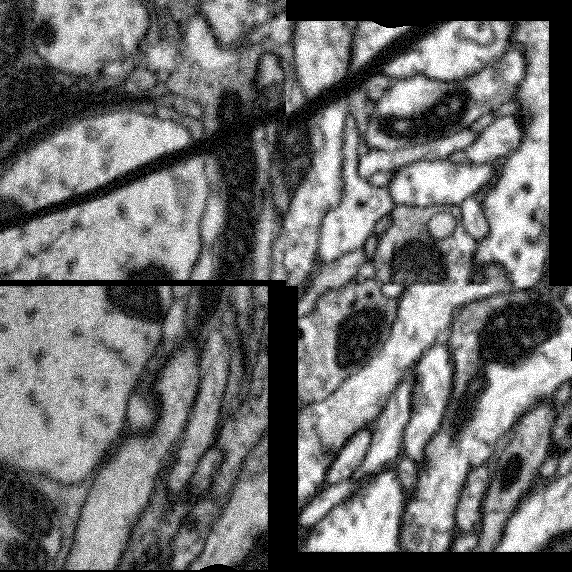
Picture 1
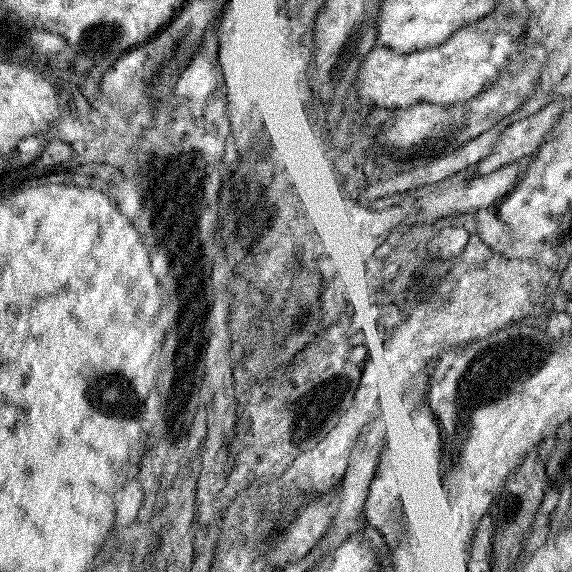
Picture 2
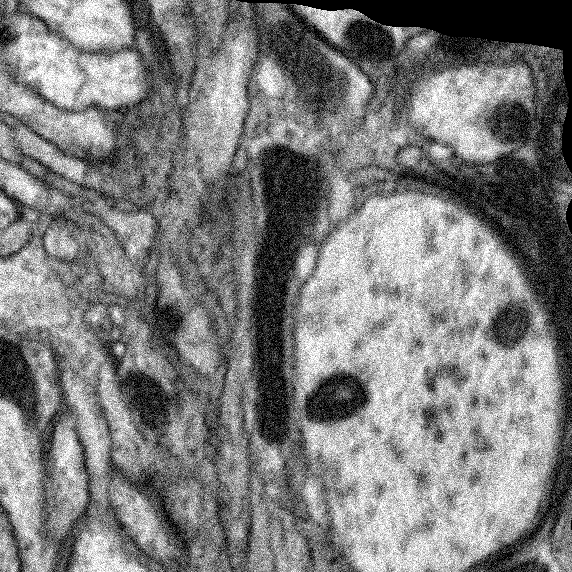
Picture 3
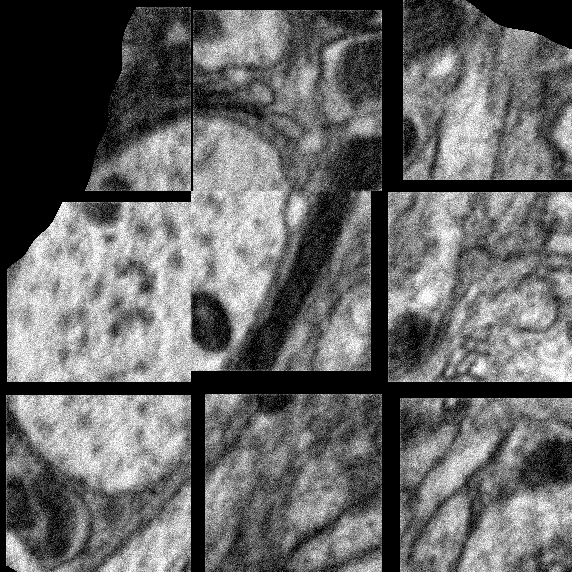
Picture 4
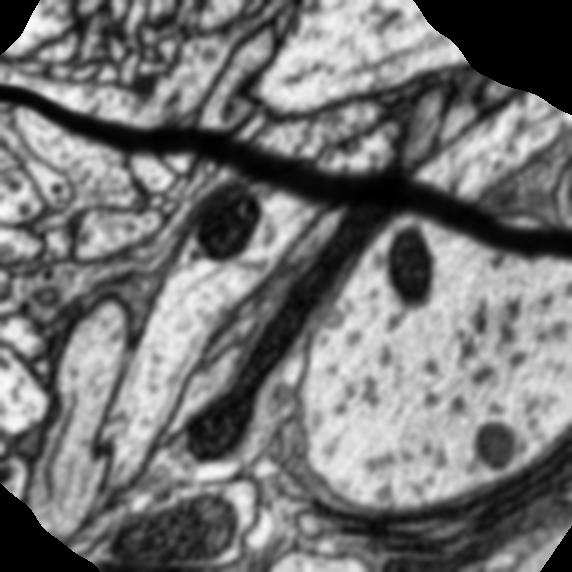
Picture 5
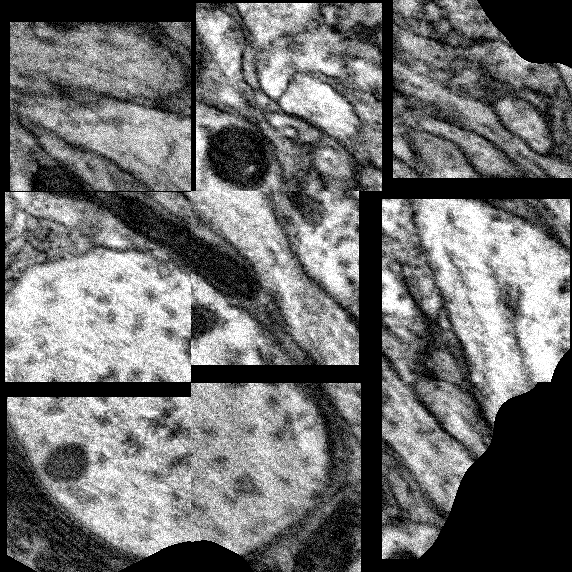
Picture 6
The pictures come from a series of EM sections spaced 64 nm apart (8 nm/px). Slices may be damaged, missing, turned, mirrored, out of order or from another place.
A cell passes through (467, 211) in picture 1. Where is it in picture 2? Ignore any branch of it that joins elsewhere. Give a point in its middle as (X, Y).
(494, 232)

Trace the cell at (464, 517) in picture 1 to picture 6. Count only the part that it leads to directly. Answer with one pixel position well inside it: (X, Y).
(521, 117)

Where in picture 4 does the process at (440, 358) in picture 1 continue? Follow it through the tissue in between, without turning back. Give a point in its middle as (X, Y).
(436, 550)

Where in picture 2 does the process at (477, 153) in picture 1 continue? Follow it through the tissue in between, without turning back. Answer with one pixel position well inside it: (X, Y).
(522, 139)

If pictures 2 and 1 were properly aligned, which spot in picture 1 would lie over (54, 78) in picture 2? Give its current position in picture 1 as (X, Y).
(152, 2)

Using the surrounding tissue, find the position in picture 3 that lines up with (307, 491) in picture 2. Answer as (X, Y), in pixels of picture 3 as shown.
(142, 482)

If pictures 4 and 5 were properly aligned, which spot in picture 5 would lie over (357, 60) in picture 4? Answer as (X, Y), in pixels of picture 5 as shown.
(206, 542)

